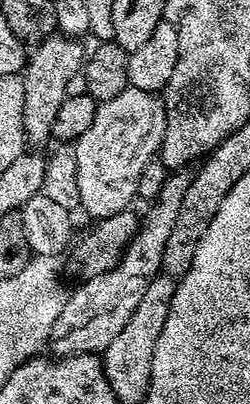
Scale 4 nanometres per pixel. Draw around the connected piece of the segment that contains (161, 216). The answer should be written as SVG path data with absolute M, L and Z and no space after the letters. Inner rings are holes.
M186 170L177 173L172 179L166 180L159 185L159 189L151 204L147 207L144 222L138 230L138 234L134 236L134 241L129 247L128 254L124 256L120 266L116 267L113 272L109 273L109 277L95 278L84 284L82 289L82 302L86 310L100 310L104 304L108 304L118 290L132 278L132 276L149 276L152 278L154 267L164 252L165 242L168 240L169 229L172 228L173 218L180 208L183 194L189 187L193 173Z

